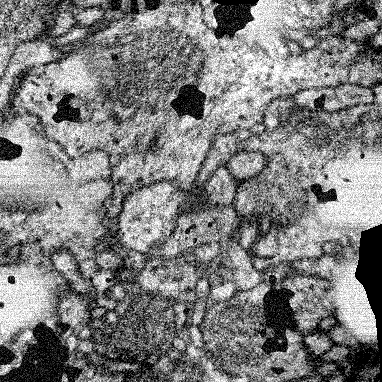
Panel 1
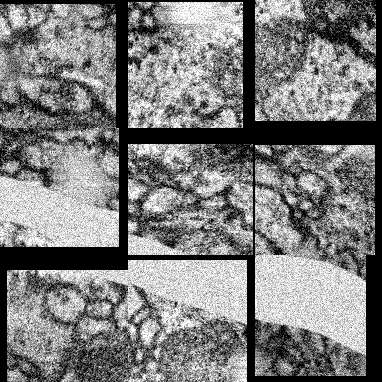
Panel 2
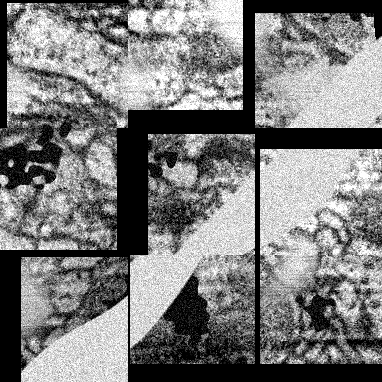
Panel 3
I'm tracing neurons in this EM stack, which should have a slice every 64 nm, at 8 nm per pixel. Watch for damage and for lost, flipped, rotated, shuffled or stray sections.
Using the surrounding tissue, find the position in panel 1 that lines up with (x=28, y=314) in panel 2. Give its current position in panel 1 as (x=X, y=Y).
(x=321, y=281)

